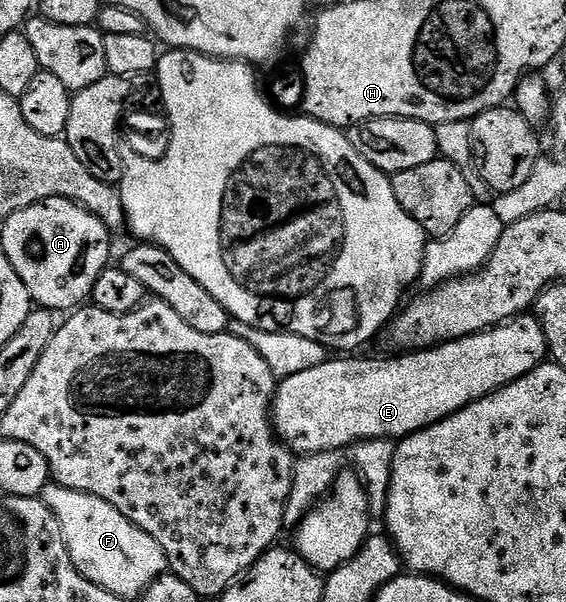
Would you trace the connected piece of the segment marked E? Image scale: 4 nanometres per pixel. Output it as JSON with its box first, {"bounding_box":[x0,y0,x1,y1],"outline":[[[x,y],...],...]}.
{"bounding_box":[272,313,548,456],"outline":[[[527,313],[518,315],[508,323],[501,323],[499,327],[491,327],[488,331],[482,331],[478,335],[469,335],[453,339],[447,343],[439,343],[436,347],[425,349],[414,349],[409,353],[398,353],[395,359],[354,359],[358,357],[330,357],[325,363],[316,365],[316,369],[308,369],[305,373],[296,373],[296,377],[288,377],[277,384],[274,392],[274,405],[272,408],[272,418],[274,429],[279,439],[299,456],[315,455],[321,451],[341,452],[342,447],[353,448],[359,443],[364,443],[372,439],[389,439],[391,441],[401,441],[407,435],[415,435],[418,431],[423,431],[425,427],[431,427],[433,423],[438,423],[441,419],[446,419],[452,413],[480,401],[484,396],[490,395],[496,389],[504,389],[504,385],[512,385],[520,377],[532,373],[542,363],[547,362],[548,352],[546,350],[546,338],[544,329],[540,321],[533,314]]]}

